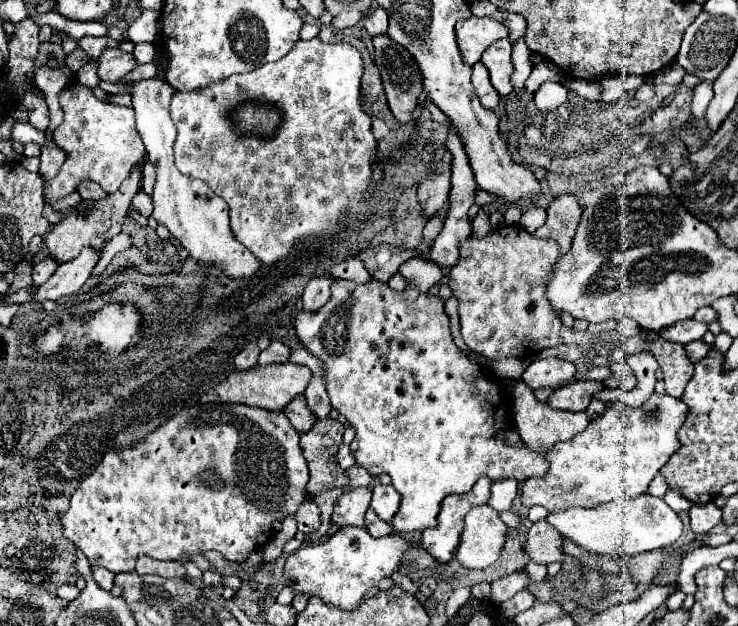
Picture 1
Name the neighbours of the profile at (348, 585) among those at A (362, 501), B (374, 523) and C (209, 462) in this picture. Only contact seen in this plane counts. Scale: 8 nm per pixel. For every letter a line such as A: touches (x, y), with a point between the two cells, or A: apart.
A: touches (353, 526)
B: touches (376, 536)
C: apart

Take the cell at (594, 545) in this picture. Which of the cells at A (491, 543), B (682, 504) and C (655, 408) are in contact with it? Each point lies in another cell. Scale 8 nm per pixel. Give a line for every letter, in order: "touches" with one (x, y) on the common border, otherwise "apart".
A: apart
B: touches (671, 507)
C: touches (599, 505)

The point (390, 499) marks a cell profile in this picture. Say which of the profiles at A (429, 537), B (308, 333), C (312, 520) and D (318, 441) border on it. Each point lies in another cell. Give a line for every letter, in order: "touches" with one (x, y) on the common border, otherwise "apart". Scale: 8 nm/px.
A: apart
B: touches (399, 501)
C: apart
D: apart

